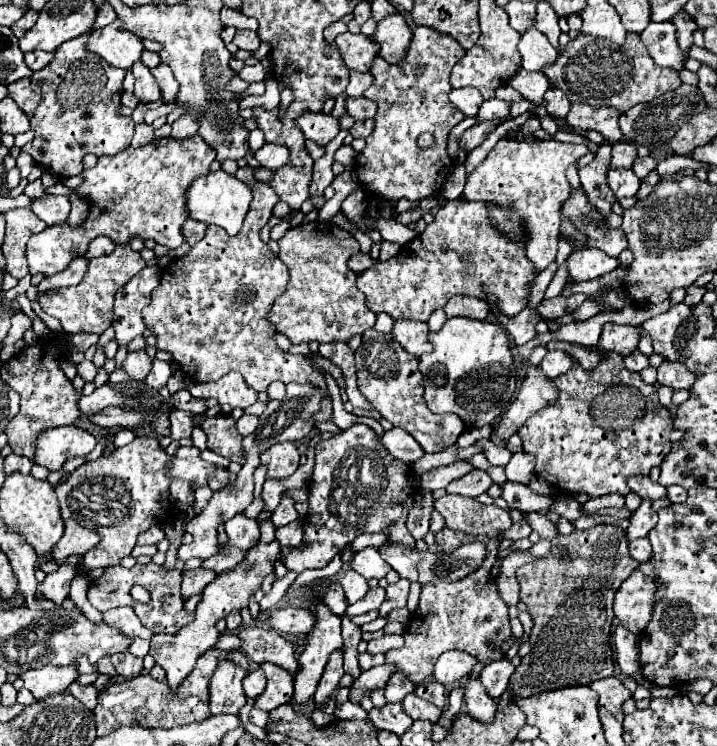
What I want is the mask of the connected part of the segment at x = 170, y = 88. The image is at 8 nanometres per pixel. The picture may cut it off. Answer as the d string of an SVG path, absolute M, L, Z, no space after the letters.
M160 63L156 69L150 69L150 71L152 71L152 75L154 75L154 79L156 79L156 83L158 83L160 91L162 91L164 105L174 103L174 99L178 95L178 81L174 79L170 67L166 67L166 63Z

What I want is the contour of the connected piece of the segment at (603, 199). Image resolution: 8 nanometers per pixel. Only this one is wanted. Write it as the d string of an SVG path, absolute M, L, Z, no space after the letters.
M602 145L594 157L592 163L582 167L580 173L580 183L582 189L588 197L588 203L602 215L610 217L612 205L616 203L614 193L608 187L606 173L608 173L608 163L610 163L610 145Z

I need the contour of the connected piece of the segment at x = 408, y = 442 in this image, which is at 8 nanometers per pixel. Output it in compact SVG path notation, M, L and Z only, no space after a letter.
M398 427L384 431L378 439L390 451L392 457L406 461L408 465L412 465L416 459L420 459L424 455L422 447L418 447L418 443L412 439L412 435L408 435L406 431L402 431Z

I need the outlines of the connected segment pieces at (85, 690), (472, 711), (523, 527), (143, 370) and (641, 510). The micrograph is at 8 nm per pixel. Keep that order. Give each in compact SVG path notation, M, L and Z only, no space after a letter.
M72 683L72 685L68 687L68 691L70 691L80 703L84 703L88 709L94 709L96 703L98 703L98 691L94 689L94 685L82 687L82 685L78 685L78 683Z
M472 681L466 687L466 709L472 719L480 719L480 723L494 723L496 701L486 695L486 689L480 681Z
M510 509L510 515L512 515L512 521L514 521L514 525L512 525L508 531L504 531L504 533L502 533L502 539L518 541L518 539L524 539L524 537L528 537L532 529L530 529L530 525L526 523L526 519L524 519L522 511L518 511L518 509Z
M142 349L142 351L132 351L132 353L128 353L128 357L124 359L124 363L122 363L122 369L130 375L130 377L134 377L134 379L138 379L138 381L142 381L142 379L146 379L146 375L150 373L150 367L152 367L152 359L148 357L148 353Z
M644 499L642 505L632 513L630 527L626 529L628 541L634 541L638 537L646 537L648 531L656 525L656 521L658 521L658 515L656 515L656 511L650 509L650 499Z

